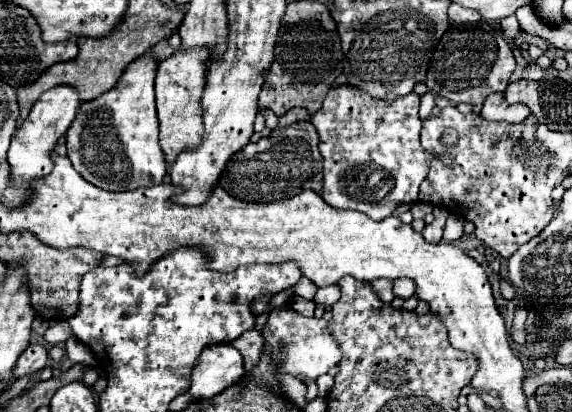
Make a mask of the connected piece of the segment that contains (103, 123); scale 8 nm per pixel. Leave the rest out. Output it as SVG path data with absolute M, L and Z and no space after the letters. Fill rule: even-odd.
M153 50L137 58L119 78L113 90L85 102L67 130L67 156L73 168L91 184L111 190L135 190L139 186L161 184L167 164L159 146L159 126L155 112L155 72L157 60ZM113 136L121 142L123 152L113 152Z

